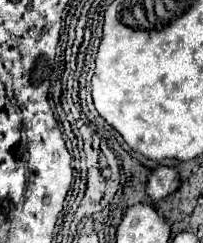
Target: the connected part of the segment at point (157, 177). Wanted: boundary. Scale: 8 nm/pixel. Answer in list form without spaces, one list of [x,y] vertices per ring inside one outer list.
[[[160,166],[156,168],[150,178],[148,178],[148,184],[146,184],[146,194],[154,200],[154,202],[160,202],[164,198],[168,198],[170,194],[174,194],[180,186],[180,180],[178,180],[178,172],[174,168],[168,168],[168,166]]]

